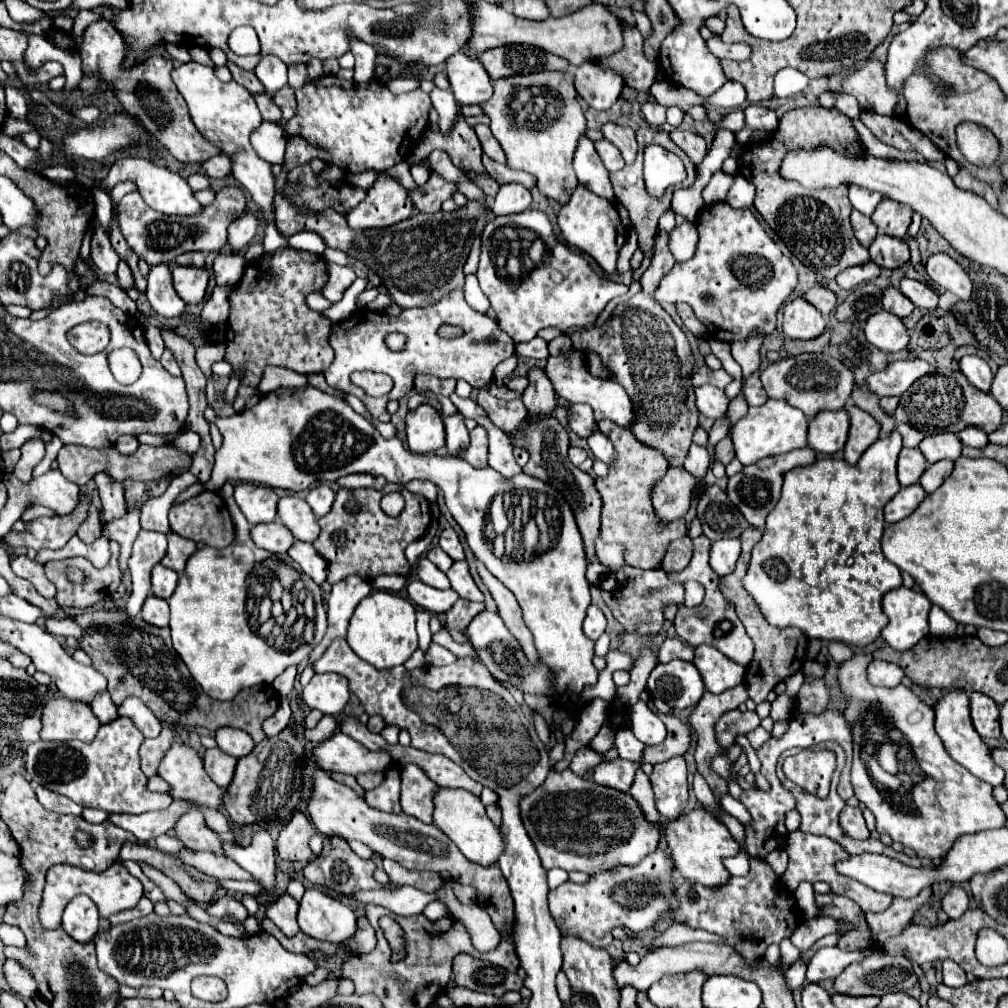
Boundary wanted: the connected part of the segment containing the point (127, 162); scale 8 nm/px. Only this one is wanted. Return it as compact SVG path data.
M121 158L113 164L107 180L97 181L95 188L100 190L111 190L117 182L123 182L123 180L131 180L137 184L137 190L139 194L143 196L145 204L151 206L153 210L161 212L161 214L167 214L167 216L197 216L201 214L203 206L195 200L193 196L193 190L189 188L187 180L181 178L177 172L165 168L165 166L159 166L151 160L143 160L143 158Z

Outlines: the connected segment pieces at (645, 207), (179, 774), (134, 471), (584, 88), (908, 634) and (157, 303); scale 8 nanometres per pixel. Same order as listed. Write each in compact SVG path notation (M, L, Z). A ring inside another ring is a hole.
M639 148L637 160L631 166L625 166L621 172L611 174L611 182L613 182L613 190L615 190L615 198L627 208L629 218L633 222L633 226L639 232L639 246L645 250L647 256L653 256L653 238L657 234L657 220L663 212L671 210L669 202L671 202L671 190L667 190L661 198L649 196L645 190L645 182L643 182L643 148Z
M173 744L169 754L165 754L159 764L159 776L171 784L171 796L175 800L181 798L201 806L221 808L225 790L213 784L203 768L203 760L193 748L185 744Z
M67 444L59 450L57 462L59 462L59 470L63 472L65 478L69 478L71 482L85 486L91 480L91 474L97 474L101 470L109 472L113 478L117 478L119 482L125 482L127 478L131 480L159 480L163 478L167 472L175 472L175 470L183 470L191 464L193 454L187 454L183 450L179 450L173 444L163 444L163 446L147 446L147 444L139 444L139 448L125 456L121 454L115 446L113 448L87 448L87 446L75 446L75 444Z
M583 62L575 68L575 88L593 110L609 110L617 102L623 84L619 74L609 74L595 62Z
M895 588L883 596L883 612L889 624L883 628L883 640L903 652L911 650L921 638L929 636L927 614L931 610L929 598L915 588Z
M167 262L151 266L147 276L147 298L157 314L163 318L179 318L185 310L185 302L177 296L171 282L171 266Z

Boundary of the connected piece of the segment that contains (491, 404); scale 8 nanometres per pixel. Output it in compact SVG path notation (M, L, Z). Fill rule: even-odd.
M487 388L479 392L477 404L487 412L487 418L503 432L513 430L513 426L517 426L517 422L523 422L527 416L527 408L523 406L521 400L511 400L511 402L499 400L491 396Z

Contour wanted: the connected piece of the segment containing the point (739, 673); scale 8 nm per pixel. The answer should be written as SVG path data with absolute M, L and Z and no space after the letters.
M701 644L699 648L695 648L693 664L699 668L705 688L711 694L721 694L745 682L747 668L725 658L725 654L721 654L717 648L709 644Z

